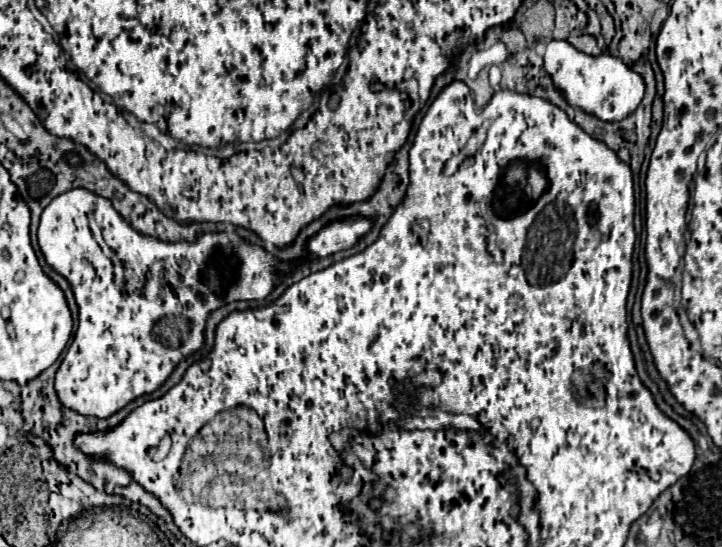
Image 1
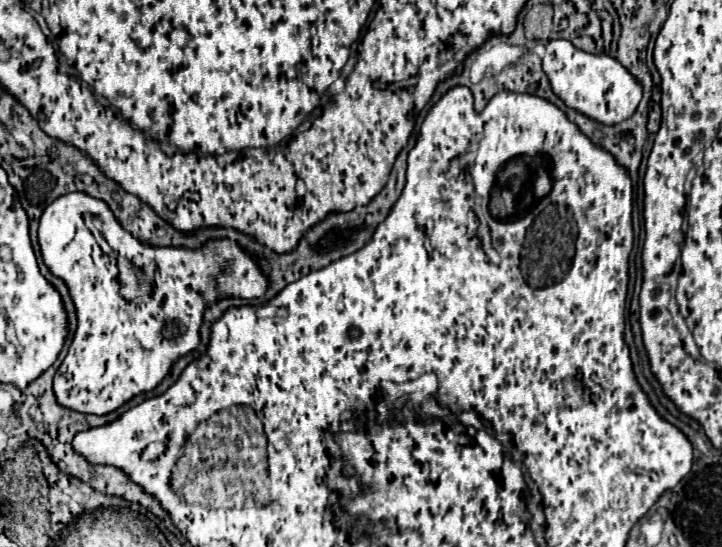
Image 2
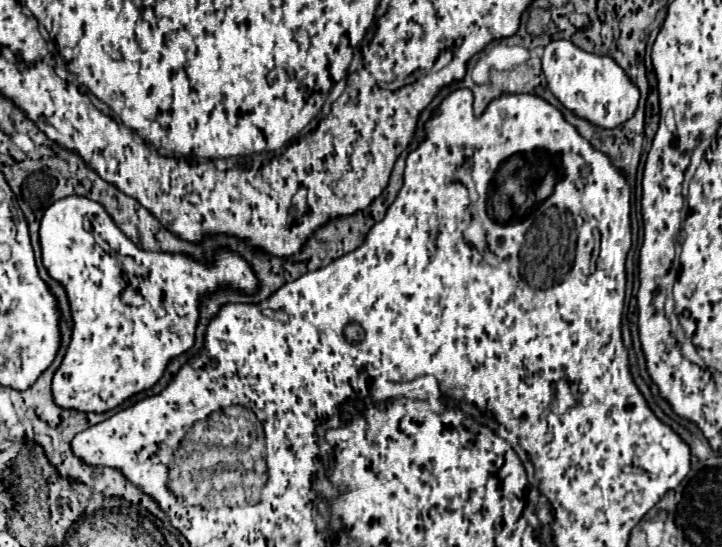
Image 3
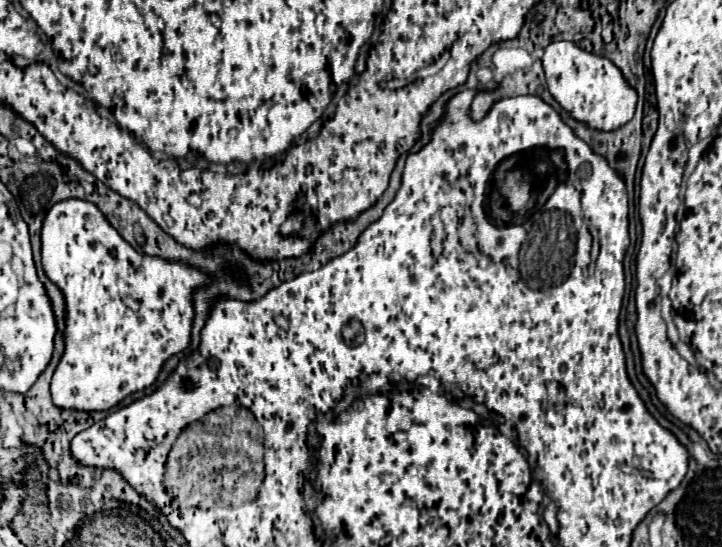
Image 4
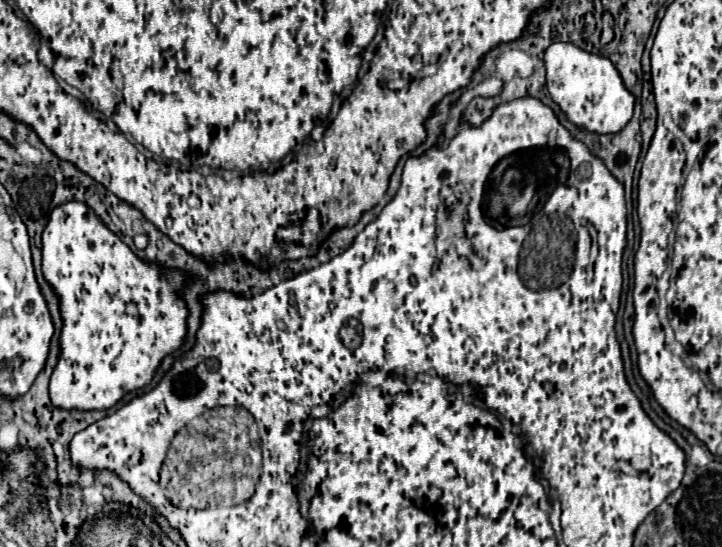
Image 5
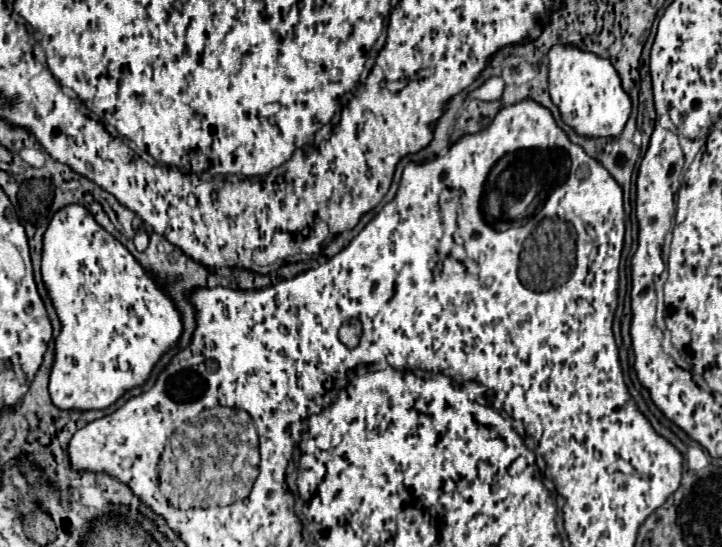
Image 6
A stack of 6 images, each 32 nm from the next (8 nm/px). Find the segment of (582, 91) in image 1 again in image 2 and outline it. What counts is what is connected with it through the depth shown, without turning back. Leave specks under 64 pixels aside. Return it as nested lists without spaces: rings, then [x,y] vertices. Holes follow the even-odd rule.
[[[550,40],[542,62],[556,94],[562,96],[570,108],[576,108],[602,124],[618,124],[630,118],[642,100],[642,84],[638,78],[612,56],[582,52],[568,40]]]

